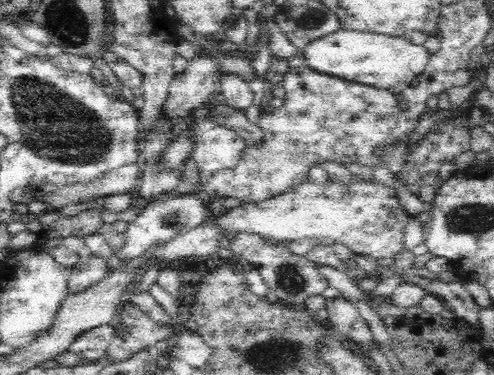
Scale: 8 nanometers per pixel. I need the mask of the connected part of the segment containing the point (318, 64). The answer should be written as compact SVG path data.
M346 28L314 40L306 47L302 51L306 56L306 65L347 81L356 81L395 93L408 88L414 78L419 79L433 56L425 45L414 44L407 36L386 36Z

